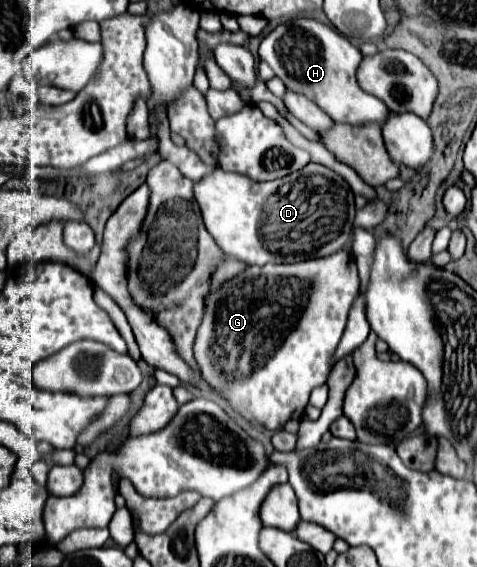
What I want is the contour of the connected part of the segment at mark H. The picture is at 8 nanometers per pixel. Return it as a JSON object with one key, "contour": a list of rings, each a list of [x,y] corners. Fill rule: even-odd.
{"contour":[[[292,19],[272,29],[260,43],[260,59],[266,61],[284,85],[300,95],[306,95],[322,111],[338,123],[364,125],[366,121],[382,123],[388,115],[386,105],[374,95],[364,93],[356,83],[356,69],[362,53],[336,29],[316,19]]]}

